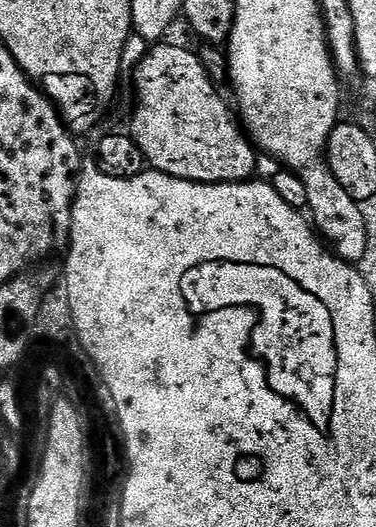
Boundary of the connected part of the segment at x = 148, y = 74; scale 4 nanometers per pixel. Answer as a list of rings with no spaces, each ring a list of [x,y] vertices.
[[[165,45],[149,48],[133,74],[137,107],[133,110],[131,133],[146,163],[161,174],[188,182],[250,181],[256,175],[253,173],[259,154],[239,129],[231,106],[229,111],[221,99],[222,91],[192,49]]]

